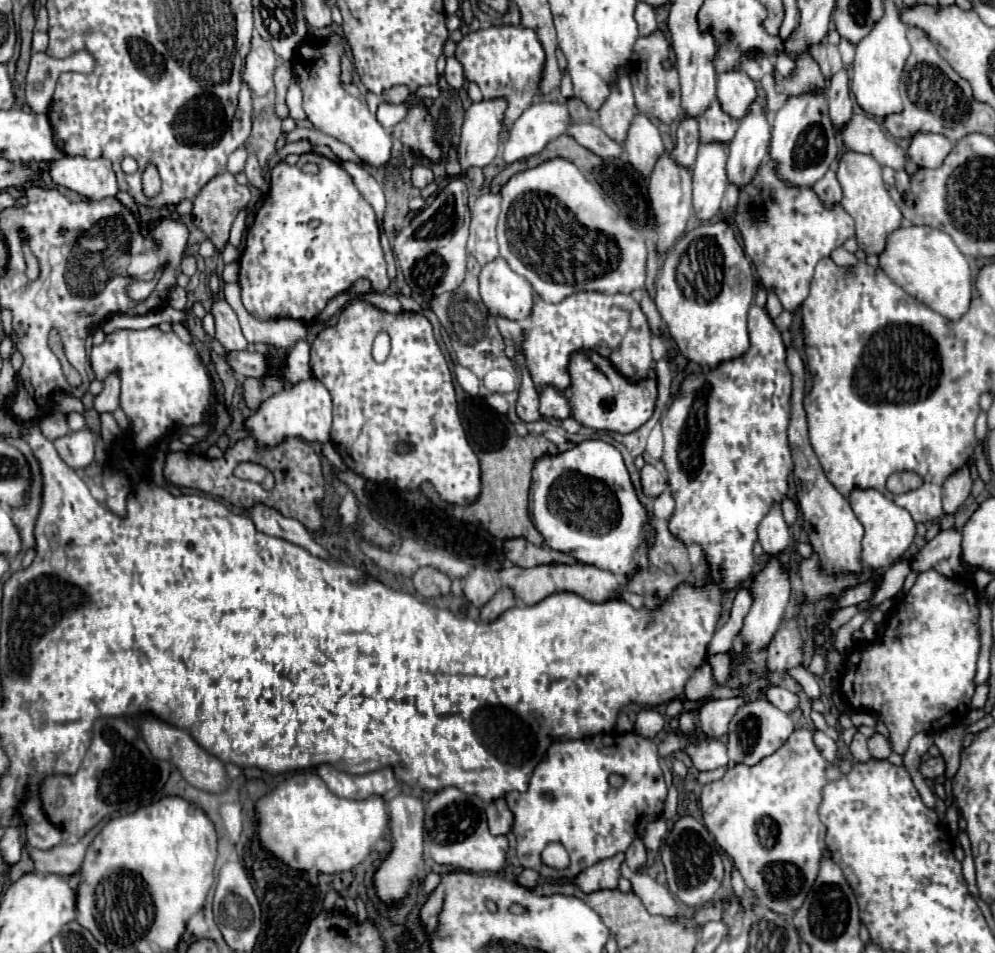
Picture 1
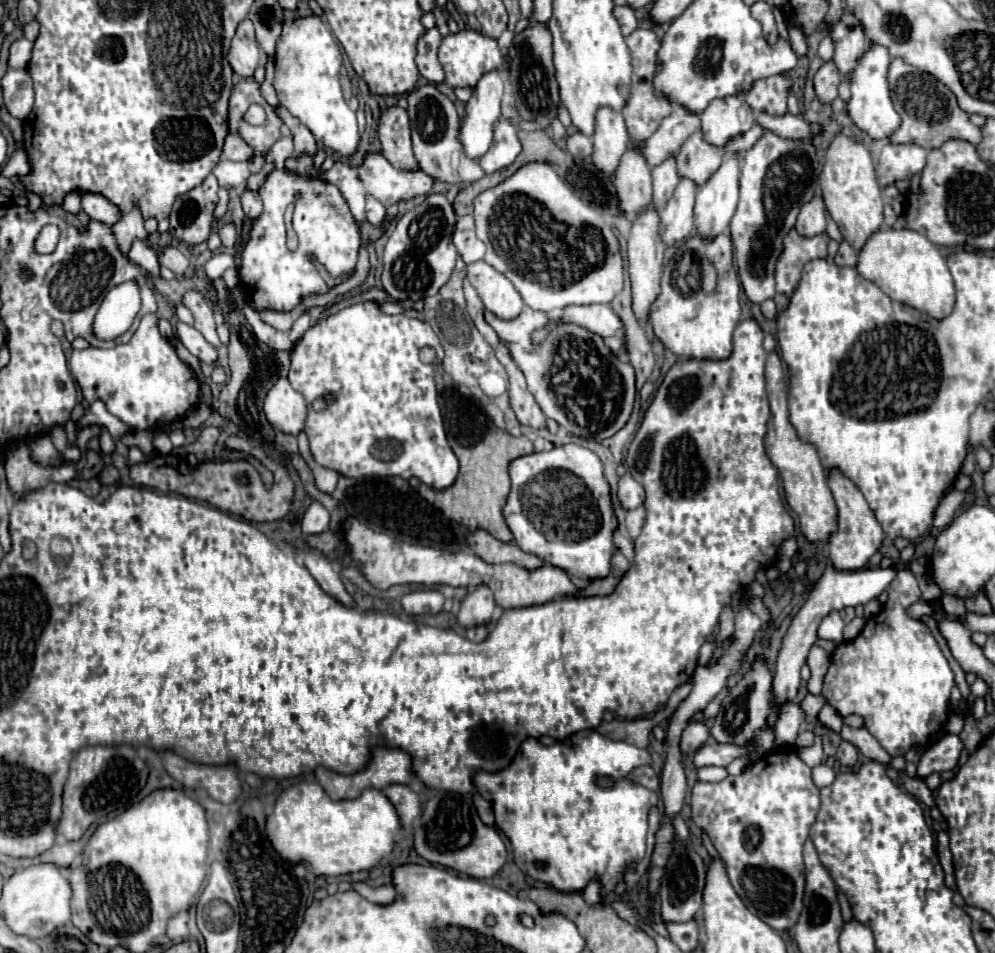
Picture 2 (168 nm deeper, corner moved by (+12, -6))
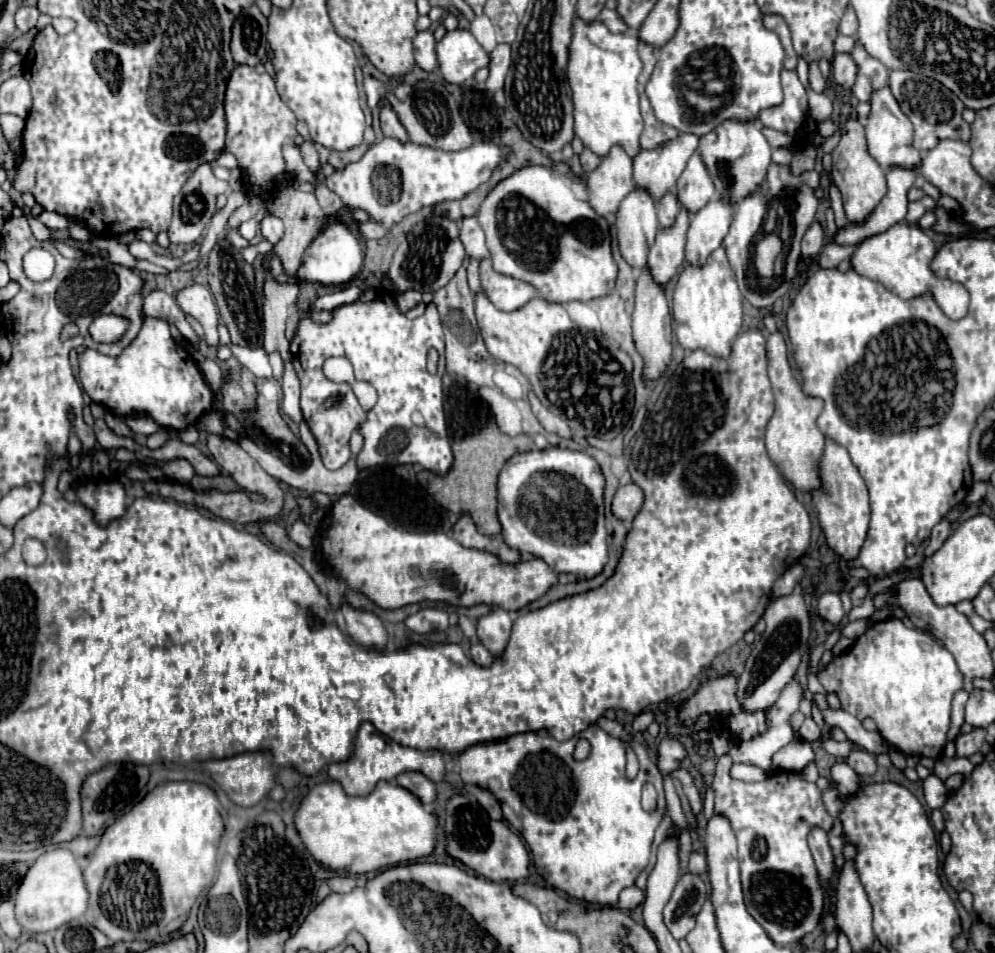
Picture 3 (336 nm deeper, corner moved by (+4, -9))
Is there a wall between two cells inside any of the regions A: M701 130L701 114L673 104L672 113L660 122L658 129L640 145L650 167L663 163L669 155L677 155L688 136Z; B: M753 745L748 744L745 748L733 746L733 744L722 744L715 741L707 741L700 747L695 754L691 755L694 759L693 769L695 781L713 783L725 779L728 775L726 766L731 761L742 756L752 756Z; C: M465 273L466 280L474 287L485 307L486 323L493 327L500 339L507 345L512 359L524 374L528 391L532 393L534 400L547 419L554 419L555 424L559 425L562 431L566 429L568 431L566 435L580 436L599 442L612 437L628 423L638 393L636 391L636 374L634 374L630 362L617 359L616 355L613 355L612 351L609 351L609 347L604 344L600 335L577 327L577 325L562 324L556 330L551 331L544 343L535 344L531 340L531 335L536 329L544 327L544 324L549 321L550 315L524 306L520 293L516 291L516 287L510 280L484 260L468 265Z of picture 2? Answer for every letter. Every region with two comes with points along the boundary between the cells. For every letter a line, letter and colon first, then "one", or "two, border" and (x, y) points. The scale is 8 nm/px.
A: one
B: two, border (725, 768), (723, 766), (707, 765), (701, 766), (695, 771)
C: two, border (524, 306), (514, 318), (509, 320), (503, 320), (489, 310), (485, 310)

